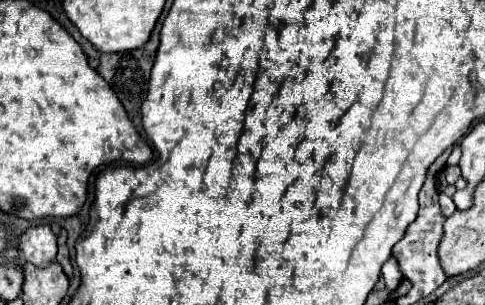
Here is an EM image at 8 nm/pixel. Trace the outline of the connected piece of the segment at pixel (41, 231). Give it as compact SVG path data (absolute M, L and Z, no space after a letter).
M50 225L28 227L18 237L18 249L28 263L44 267L56 257L56 235L52 233Z

